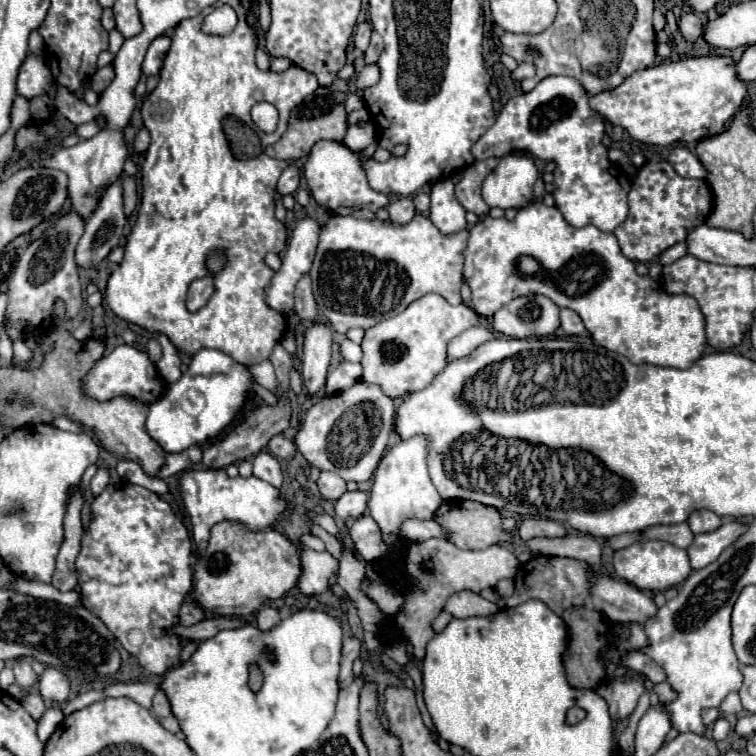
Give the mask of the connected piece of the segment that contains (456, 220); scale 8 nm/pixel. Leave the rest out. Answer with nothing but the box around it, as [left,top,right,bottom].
[429,180,467,236]

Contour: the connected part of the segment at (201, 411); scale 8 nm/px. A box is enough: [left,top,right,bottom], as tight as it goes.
[147,348,253,454]

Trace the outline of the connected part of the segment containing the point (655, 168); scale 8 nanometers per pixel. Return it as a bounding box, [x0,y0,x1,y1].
[615,160,713,262]

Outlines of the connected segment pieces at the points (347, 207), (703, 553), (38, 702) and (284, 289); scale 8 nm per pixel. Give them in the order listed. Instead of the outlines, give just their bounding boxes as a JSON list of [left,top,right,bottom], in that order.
[[305,140,389,220],[687,520,745,570],[21,694,45,718],[265,218,319,318]]

